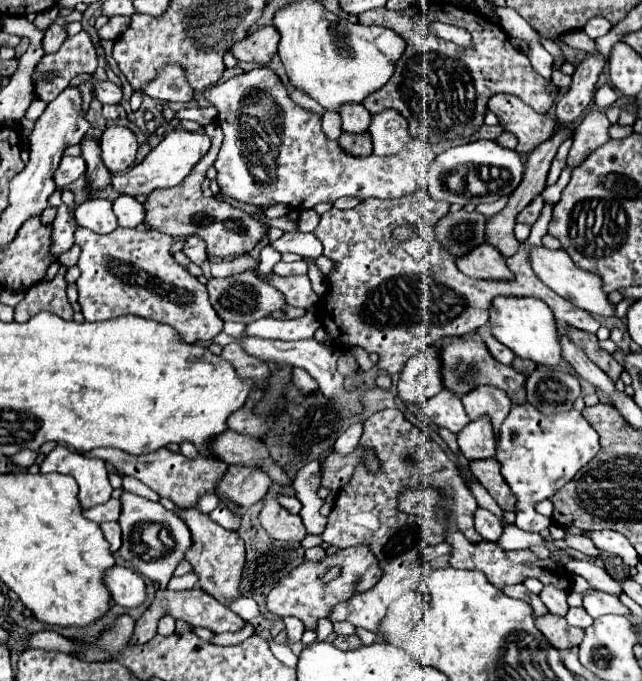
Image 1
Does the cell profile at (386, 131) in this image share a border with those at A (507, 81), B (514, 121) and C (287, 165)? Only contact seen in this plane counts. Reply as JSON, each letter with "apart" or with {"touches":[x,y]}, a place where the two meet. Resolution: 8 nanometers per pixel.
{"A":{"touches":[398,112]},"B":"apart","C":{"touches":[388,154]}}

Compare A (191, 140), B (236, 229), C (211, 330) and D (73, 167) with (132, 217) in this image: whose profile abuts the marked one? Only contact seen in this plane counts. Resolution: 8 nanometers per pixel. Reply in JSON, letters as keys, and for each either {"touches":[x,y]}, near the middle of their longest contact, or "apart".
{"A":{"touches":[127,194]},"B":{"touches":[145,212]},"C":{"touches":[126,227]},"D":"apart"}

